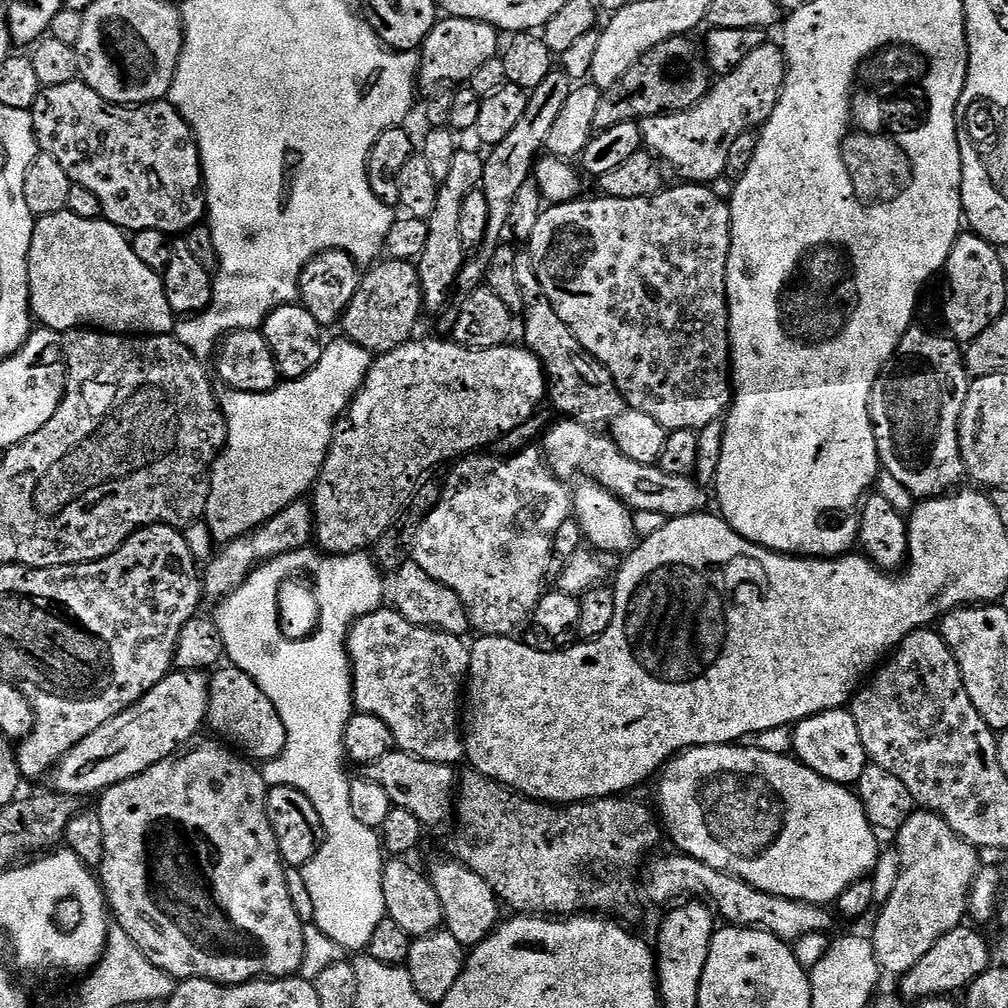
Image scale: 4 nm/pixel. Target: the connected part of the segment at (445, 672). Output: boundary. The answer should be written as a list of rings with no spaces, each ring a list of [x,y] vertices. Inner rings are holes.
[[[381,606],[356,620],[350,629],[352,703],[366,714],[374,714],[392,731],[392,743],[399,751],[426,762],[456,766],[465,759],[462,728],[462,693],[466,688],[472,653],[469,645],[454,634],[414,626],[395,607]]]

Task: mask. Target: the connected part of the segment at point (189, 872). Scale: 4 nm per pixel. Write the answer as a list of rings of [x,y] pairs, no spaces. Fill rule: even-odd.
[[[197,734],[156,765],[103,791],[99,797],[98,819],[104,831],[104,856],[98,865],[98,879],[115,923],[126,930],[126,934],[138,945],[142,954],[154,962],[156,968],[161,968],[177,981],[199,978],[212,980],[215,984],[246,984],[250,980],[288,978],[300,972],[300,964],[304,960],[305,925],[300,924],[300,916],[296,913],[296,904],[288,889],[286,865],[280,859],[278,842],[267,817],[269,787],[264,783],[263,771],[255,763],[249,762],[219,739],[212,739],[207,740],[204,734]]]

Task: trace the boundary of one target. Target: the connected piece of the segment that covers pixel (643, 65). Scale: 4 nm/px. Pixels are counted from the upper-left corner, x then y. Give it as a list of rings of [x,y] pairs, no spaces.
[[[675,36],[666,42],[658,42],[658,46],[654,46],[644,55],[641,63],[636,64],[630,70],[626,70],[626,74],[622,74],[622,78],[618,82],[614,82],[614,86],[601,95],[598,110],[595,111],[593,126],[599,130],[618,126],[627,120],[639,122],[648,116],[663,116],[667,111],[681,112],[687,108],[692,108],[708,92],[710,87],[708,76],[710,77],[708,61],[702,55],[701,49],[700,52],[696,49],[696,44],[692,38]]]

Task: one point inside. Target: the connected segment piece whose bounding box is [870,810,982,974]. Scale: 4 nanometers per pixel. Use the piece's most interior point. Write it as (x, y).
(937, 867)

